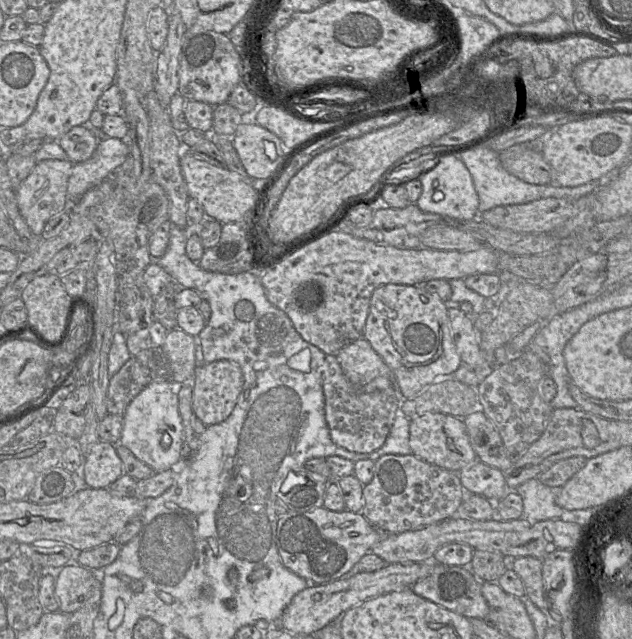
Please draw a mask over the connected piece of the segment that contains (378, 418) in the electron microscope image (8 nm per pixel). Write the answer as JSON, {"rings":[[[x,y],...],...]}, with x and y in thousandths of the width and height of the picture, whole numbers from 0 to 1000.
{"rings":[[[532,554],[516,556],[508,573],[508,601],[514,623],[514,657],[525,690],[551,706],[562,709],[585,709],[601,701],[609,692],[627,651],[633,646],[638,624],[625,603],[623,609],[579,613],[557,601],[538,573]]]}

